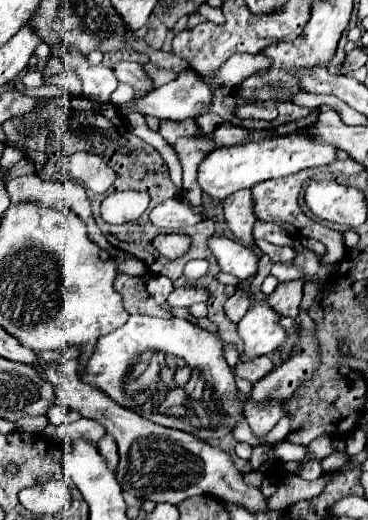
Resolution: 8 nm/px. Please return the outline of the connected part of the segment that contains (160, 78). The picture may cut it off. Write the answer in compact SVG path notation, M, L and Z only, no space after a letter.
M149 62L149 64L145 64L143 68L145 68L145 72L153 78L153 82L155 82L155 86L157 86L157 88L159 88L159 86L163 86L163 84L167 84L167 82L171 82L173 78L177 78L177 74L175 74L175 72L159 70L159 68L155 68L151 62Z

